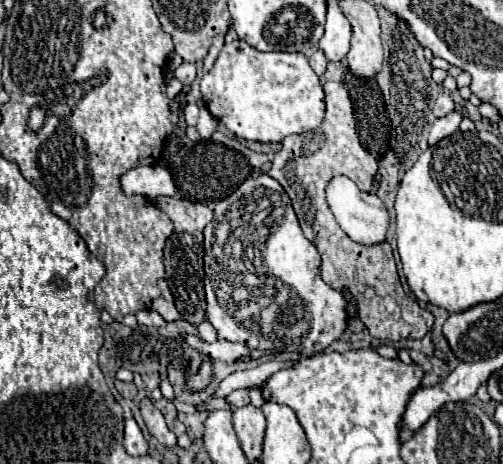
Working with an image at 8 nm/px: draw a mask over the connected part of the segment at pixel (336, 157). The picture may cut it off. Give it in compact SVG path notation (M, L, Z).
M325 82L327 112L319 128L305 134L291 134L281 142L281 150L273 156L273 168L269 176L275 178L291 198L297 212L303 234L317 246L321 254L321 276L337 290L347 288L357 298L359 318L367 326L369 334L377 340L399 342L403 338L423 338L435 316L411 300L399 280L397 266L389 244L359 246L355 244L335 222L327 200L325 188L337 176L351 178L357 188L369 192L377 174L375 158L361 146L357 134L357 120L353 116L353 102L341 82Z

